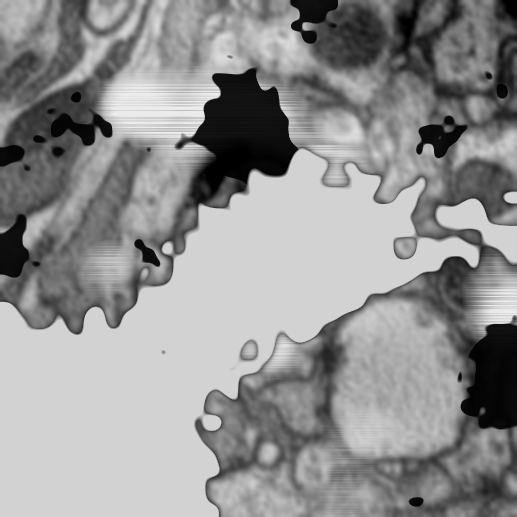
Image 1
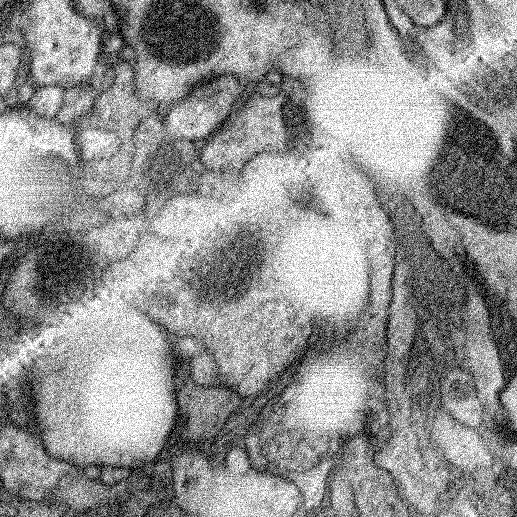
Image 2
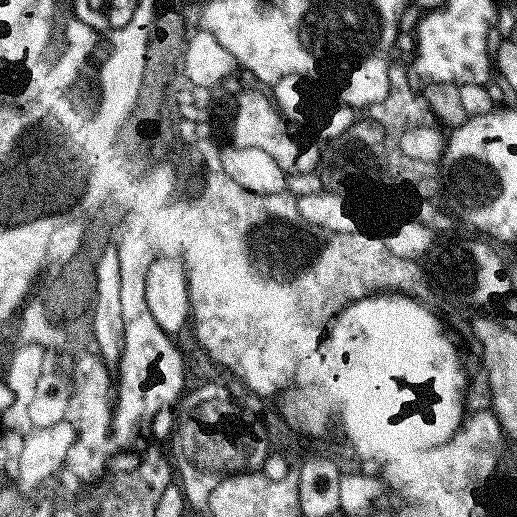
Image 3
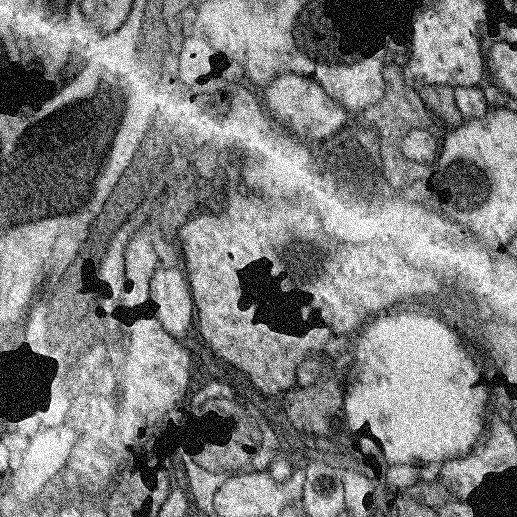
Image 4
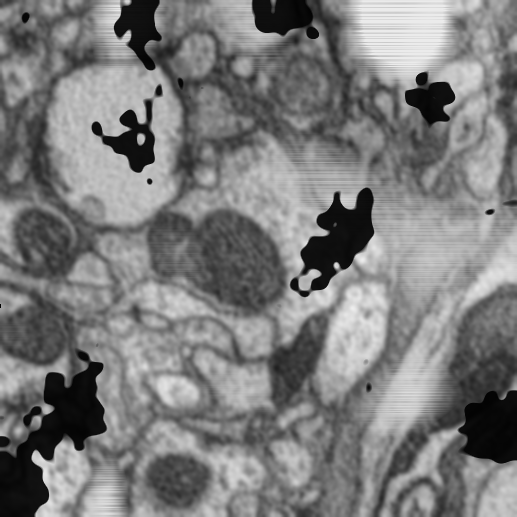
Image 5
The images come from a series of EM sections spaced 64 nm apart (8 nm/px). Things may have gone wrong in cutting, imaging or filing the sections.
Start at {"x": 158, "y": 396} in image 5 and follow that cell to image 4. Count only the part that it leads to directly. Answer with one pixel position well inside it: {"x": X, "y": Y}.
{"x": 299, "y": 103}

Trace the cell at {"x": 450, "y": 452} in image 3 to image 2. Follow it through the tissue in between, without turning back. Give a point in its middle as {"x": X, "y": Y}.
{"x": 27, "y": 474}

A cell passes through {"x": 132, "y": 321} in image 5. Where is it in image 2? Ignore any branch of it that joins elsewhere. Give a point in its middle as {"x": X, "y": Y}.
{"x": 128, "y": 202}

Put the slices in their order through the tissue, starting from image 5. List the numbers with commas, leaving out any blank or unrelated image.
5, 1, 2, 3, 4

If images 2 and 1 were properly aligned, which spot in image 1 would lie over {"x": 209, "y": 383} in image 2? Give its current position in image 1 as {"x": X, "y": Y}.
{"x": 296, "y": 376}

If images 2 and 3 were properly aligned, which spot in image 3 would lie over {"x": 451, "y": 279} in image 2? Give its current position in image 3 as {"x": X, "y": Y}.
{"x": 61, "y": 280}

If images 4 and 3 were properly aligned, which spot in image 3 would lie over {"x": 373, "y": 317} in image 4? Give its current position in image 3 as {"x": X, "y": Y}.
{"x": 354, "y": 303}

